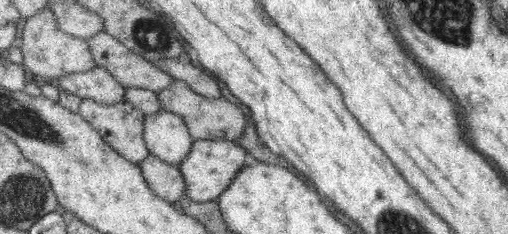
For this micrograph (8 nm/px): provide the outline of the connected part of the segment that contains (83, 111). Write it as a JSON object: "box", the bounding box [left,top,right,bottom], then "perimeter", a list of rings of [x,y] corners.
{"box":[78,99,149,163],"perimeter":[[[83,99],[79,103],[78,114],[90,124],[91,129],[97,131],[98,136],[105,141],[106,145],[124,159],[138,163],[149,154],[142,136],[145,113],[136,109],[131,103],[122,101],[108,105],[98,103],[93,99]]]}

